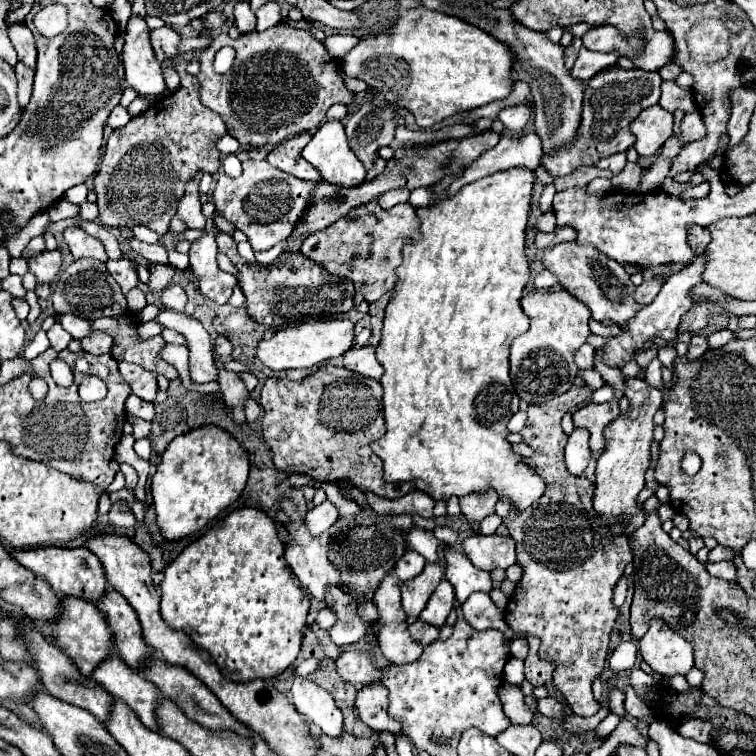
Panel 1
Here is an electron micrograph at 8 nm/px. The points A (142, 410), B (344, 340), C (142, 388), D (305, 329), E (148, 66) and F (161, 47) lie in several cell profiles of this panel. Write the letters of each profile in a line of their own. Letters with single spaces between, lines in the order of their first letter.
A
B D
C
E
F

